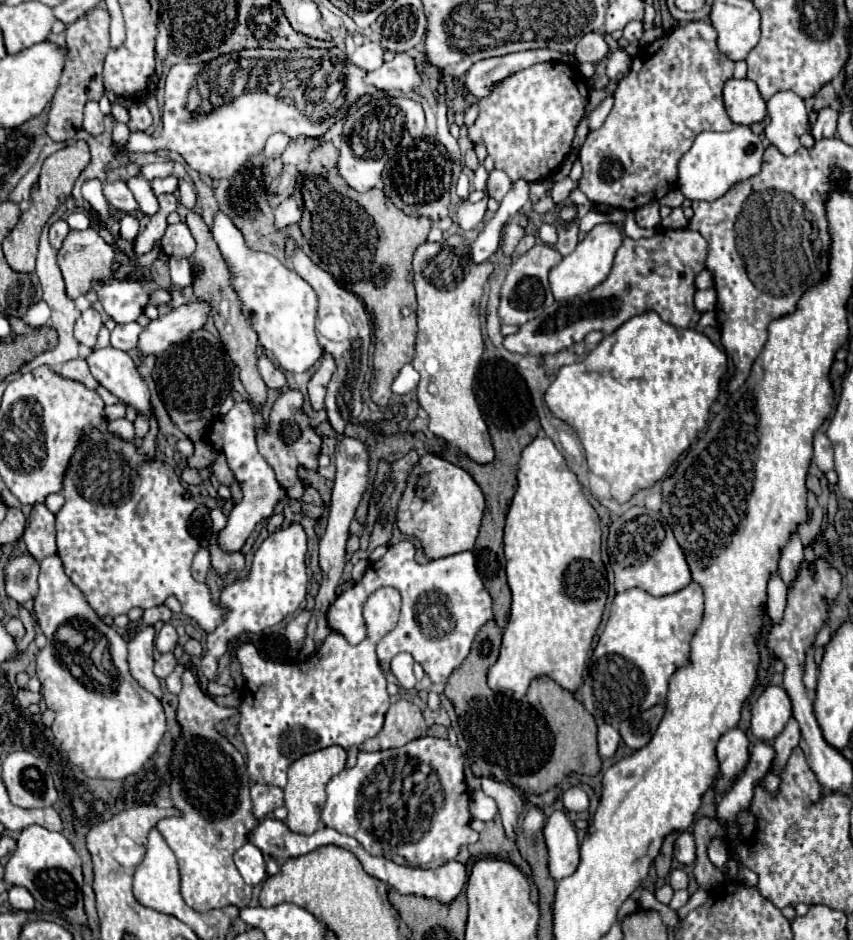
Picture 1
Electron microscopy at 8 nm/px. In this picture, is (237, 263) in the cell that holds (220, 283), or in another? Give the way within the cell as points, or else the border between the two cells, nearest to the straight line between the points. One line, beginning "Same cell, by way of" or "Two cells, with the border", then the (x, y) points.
Two cells, with the border (211, 228), (212, 237), (230, 270), (230, 283), (240, 300), (240, 309), (242, 309), (244, 315), (249, 317), (252, 329), (258, 336), (259, 344)

